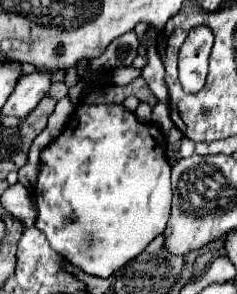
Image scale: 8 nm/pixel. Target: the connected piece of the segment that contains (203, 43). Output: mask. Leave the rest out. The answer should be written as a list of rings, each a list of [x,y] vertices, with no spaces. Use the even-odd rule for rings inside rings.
[[[197,25],[187,33],[179,51],[179,81],[187,93],[197,93],[205,85],[211,47],[213,31],[207,25]]]

